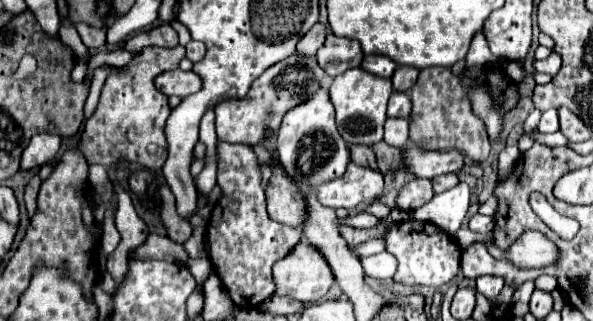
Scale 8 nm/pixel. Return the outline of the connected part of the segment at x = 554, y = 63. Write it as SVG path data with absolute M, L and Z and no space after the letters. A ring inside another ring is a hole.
M552 52L548 58L543 60L535 60L534 68L538 72L556 76L560 70L560 56L556 52Z

